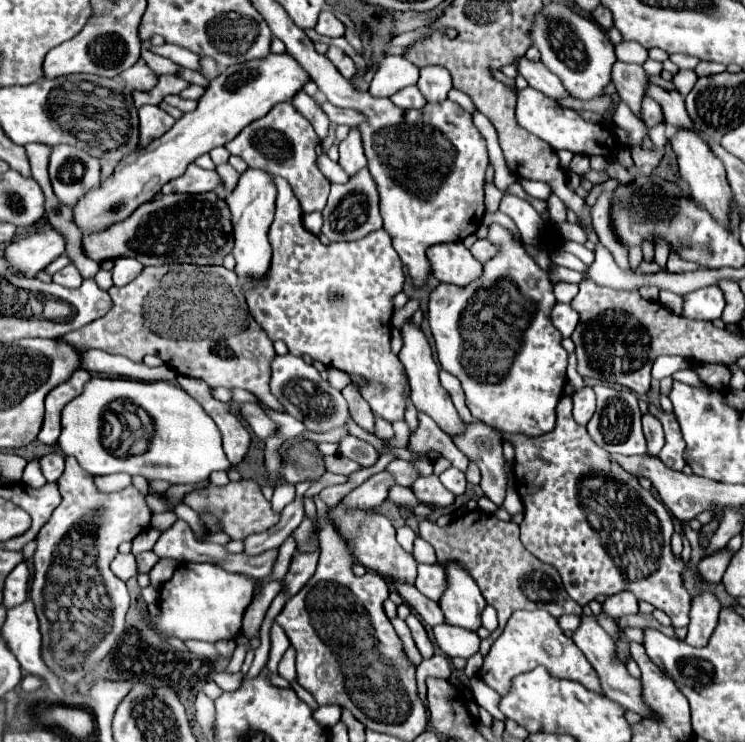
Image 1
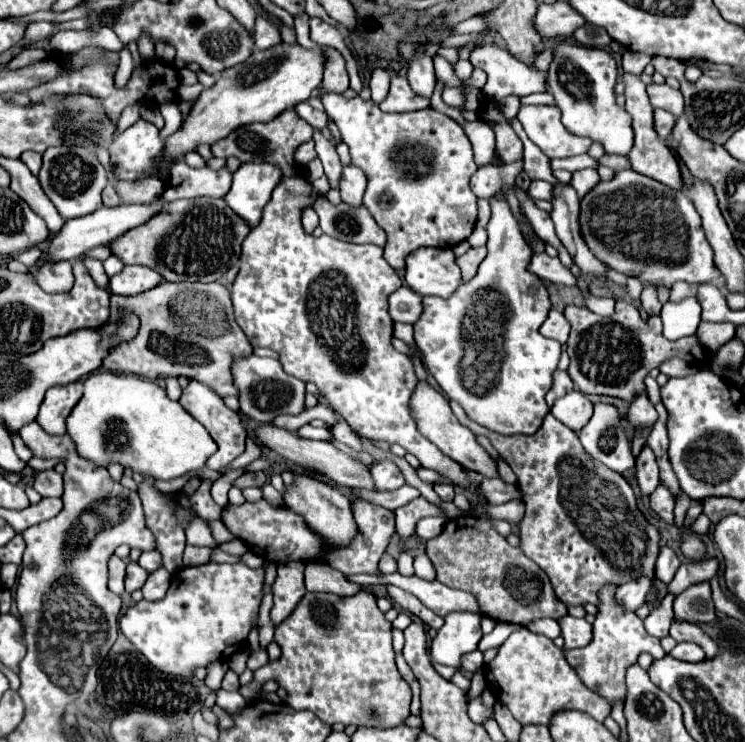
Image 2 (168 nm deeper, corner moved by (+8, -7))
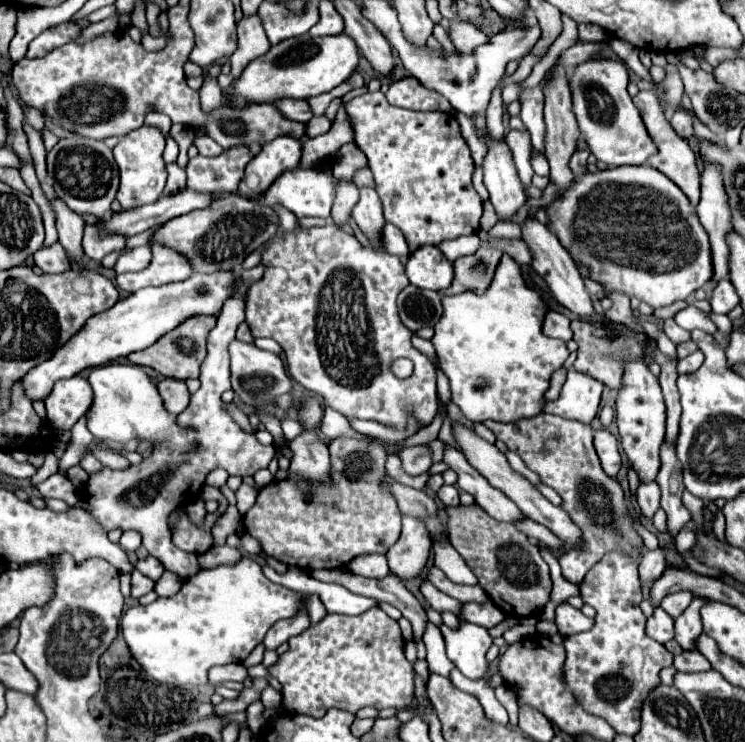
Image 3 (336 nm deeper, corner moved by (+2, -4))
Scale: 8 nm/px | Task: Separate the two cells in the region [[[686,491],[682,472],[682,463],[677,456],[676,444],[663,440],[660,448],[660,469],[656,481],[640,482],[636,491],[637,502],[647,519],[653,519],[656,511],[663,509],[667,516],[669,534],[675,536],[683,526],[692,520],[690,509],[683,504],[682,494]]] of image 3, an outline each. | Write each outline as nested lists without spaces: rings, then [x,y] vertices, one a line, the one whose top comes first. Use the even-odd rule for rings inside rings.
[[[663,440],[656,482],[660,487],[660,509],[665,512],[669,534],[674,537],[692,520],[690,509],[687,509],[682,500],[686,488],[675,443]]]
[[[656,481],[640,482],[636,491],[637,502],[641,512],[647,519],[653,519],[660,509],[660,487]]]

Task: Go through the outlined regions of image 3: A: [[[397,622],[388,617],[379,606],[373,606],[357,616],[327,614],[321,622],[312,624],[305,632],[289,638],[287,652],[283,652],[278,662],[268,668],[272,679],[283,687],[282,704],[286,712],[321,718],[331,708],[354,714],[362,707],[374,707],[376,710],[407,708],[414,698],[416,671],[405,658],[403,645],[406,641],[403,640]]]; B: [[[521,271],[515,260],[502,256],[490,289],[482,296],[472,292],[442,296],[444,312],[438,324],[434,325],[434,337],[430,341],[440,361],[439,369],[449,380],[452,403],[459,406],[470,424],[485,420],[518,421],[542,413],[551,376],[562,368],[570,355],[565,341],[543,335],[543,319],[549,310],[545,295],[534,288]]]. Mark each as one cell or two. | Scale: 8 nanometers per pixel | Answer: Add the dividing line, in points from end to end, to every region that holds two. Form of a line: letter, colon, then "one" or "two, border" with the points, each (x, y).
A: one
B: one

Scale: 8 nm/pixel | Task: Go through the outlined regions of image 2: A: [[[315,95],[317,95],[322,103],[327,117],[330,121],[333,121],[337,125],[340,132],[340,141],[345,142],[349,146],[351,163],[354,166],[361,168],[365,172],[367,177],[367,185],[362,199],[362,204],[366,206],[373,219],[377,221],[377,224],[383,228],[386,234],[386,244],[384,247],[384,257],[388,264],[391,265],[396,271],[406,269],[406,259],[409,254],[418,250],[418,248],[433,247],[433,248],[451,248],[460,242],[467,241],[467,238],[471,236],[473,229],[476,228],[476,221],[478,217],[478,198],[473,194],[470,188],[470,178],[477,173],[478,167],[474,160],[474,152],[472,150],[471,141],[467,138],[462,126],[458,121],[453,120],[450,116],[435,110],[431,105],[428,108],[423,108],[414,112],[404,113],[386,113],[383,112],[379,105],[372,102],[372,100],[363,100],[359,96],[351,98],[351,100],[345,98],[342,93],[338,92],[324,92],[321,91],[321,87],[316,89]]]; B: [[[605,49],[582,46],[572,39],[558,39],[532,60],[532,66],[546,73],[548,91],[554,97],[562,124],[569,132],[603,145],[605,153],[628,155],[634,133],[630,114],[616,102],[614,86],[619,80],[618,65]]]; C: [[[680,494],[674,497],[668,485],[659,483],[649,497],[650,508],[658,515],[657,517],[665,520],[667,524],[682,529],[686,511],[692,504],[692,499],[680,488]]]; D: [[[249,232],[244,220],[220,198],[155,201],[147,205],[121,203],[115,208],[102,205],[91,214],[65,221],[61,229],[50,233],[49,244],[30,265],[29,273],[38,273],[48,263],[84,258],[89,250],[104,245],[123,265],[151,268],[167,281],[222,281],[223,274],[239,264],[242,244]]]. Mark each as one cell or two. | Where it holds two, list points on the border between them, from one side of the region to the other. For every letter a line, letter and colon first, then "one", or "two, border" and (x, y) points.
A: one
B: two, border (552, 47), (552, 58), (547, 72)
C: two, border (676, 498), (672, 508), (674, 525)
D: two, border (161, 201), (159, 203), (159, 210), (156, 213), (104, 245)

